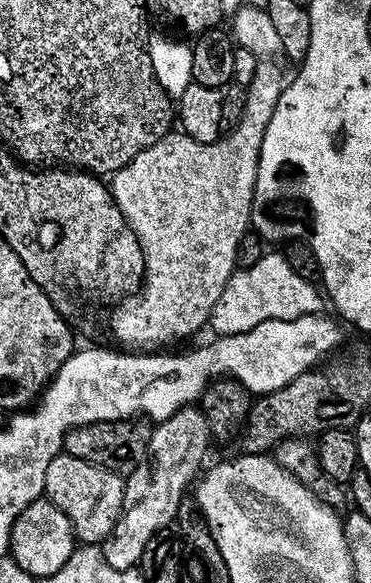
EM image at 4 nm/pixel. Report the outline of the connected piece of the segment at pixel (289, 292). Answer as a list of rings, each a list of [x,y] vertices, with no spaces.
[[[264,254],[256,266],[235,271],[231,276],[212,310],[209,327],[215,328],[218,336],[231,336],[252,330],[252,326],[260,326],[265,320],[295,320],[300,314],[321,313],[324,296],[315,288],[284,257]]]

